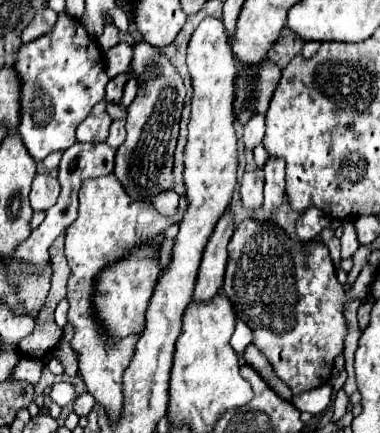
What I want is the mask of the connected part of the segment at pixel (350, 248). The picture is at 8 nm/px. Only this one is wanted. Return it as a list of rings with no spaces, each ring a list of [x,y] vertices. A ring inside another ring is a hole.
[[[342,222],[342,258],[352,256],[358,250],[358,240],[356,240],[356,230],[354,222]]]

